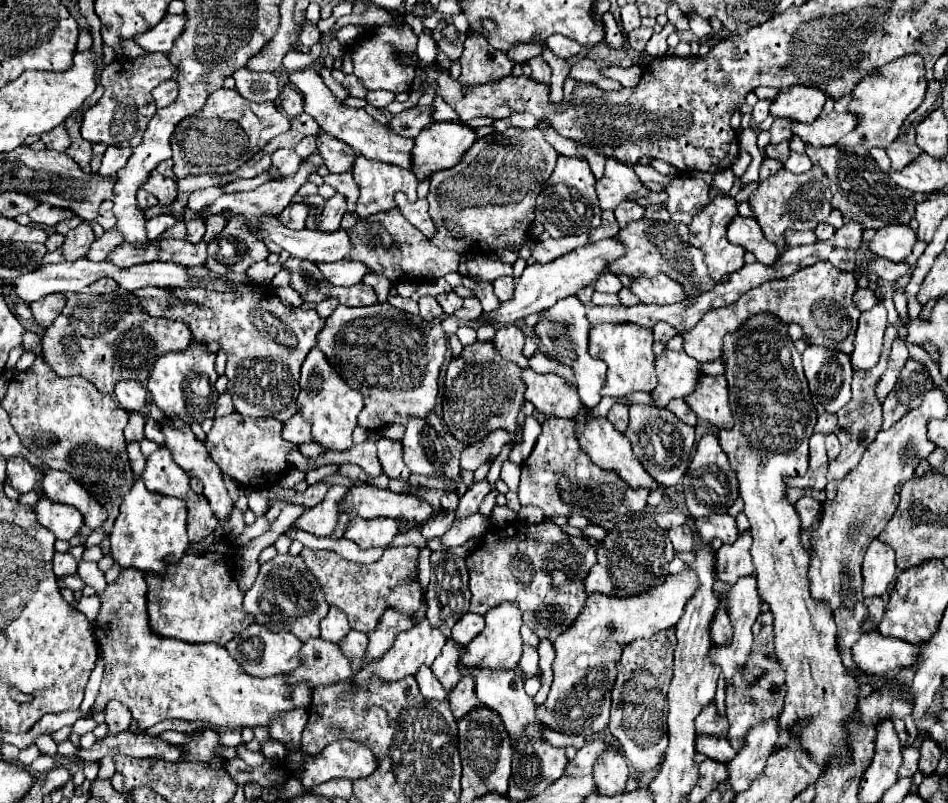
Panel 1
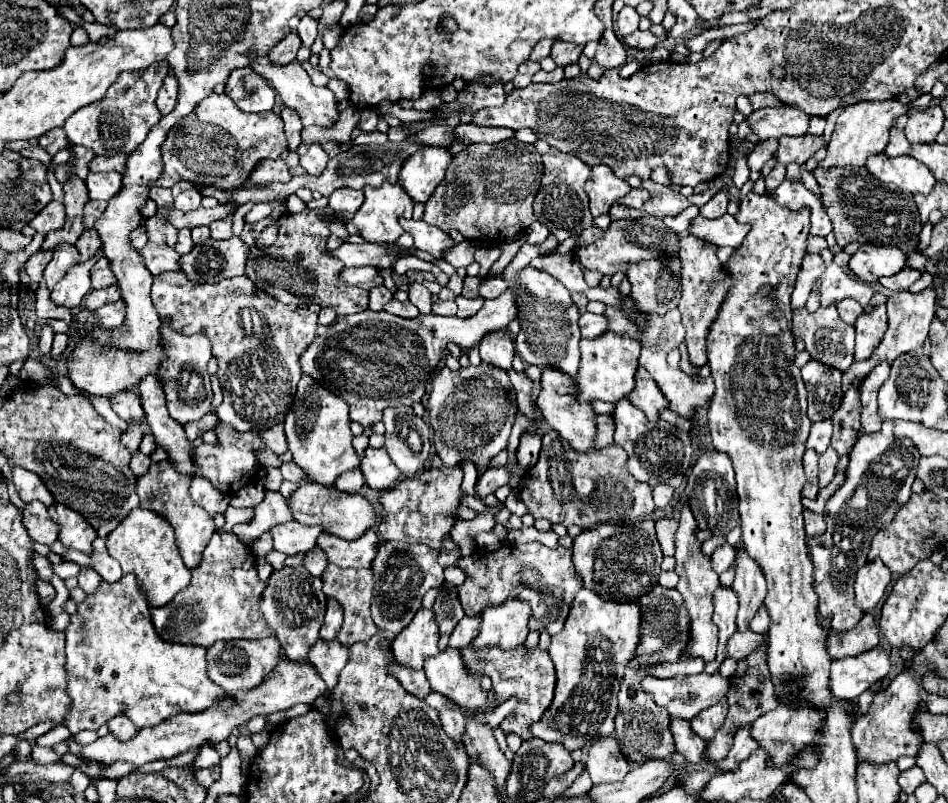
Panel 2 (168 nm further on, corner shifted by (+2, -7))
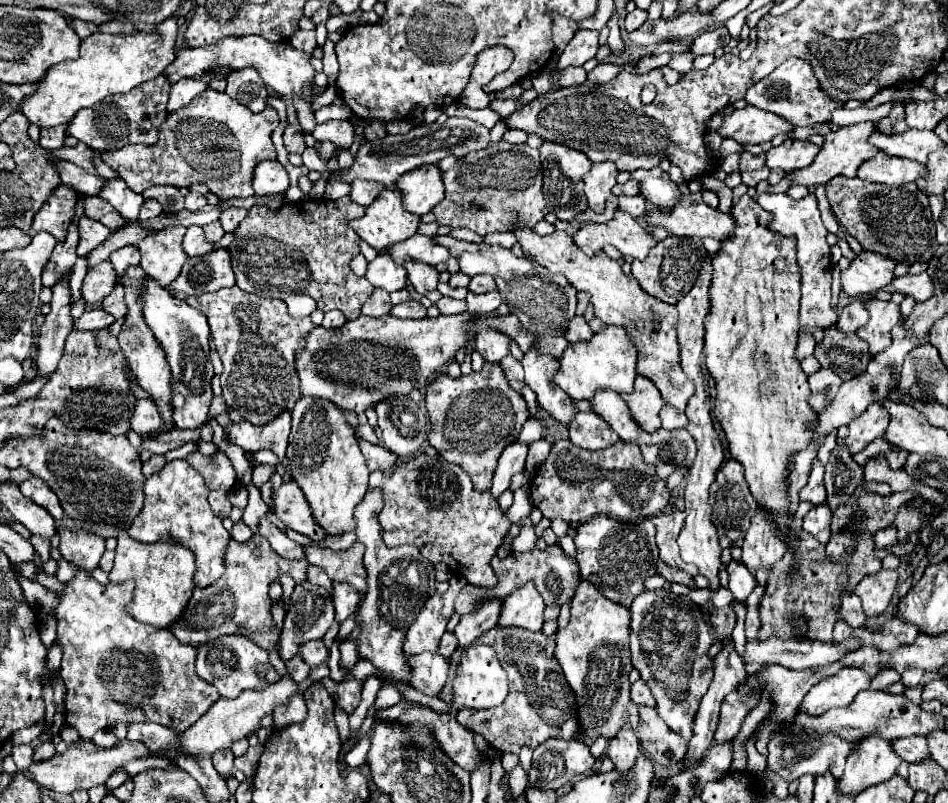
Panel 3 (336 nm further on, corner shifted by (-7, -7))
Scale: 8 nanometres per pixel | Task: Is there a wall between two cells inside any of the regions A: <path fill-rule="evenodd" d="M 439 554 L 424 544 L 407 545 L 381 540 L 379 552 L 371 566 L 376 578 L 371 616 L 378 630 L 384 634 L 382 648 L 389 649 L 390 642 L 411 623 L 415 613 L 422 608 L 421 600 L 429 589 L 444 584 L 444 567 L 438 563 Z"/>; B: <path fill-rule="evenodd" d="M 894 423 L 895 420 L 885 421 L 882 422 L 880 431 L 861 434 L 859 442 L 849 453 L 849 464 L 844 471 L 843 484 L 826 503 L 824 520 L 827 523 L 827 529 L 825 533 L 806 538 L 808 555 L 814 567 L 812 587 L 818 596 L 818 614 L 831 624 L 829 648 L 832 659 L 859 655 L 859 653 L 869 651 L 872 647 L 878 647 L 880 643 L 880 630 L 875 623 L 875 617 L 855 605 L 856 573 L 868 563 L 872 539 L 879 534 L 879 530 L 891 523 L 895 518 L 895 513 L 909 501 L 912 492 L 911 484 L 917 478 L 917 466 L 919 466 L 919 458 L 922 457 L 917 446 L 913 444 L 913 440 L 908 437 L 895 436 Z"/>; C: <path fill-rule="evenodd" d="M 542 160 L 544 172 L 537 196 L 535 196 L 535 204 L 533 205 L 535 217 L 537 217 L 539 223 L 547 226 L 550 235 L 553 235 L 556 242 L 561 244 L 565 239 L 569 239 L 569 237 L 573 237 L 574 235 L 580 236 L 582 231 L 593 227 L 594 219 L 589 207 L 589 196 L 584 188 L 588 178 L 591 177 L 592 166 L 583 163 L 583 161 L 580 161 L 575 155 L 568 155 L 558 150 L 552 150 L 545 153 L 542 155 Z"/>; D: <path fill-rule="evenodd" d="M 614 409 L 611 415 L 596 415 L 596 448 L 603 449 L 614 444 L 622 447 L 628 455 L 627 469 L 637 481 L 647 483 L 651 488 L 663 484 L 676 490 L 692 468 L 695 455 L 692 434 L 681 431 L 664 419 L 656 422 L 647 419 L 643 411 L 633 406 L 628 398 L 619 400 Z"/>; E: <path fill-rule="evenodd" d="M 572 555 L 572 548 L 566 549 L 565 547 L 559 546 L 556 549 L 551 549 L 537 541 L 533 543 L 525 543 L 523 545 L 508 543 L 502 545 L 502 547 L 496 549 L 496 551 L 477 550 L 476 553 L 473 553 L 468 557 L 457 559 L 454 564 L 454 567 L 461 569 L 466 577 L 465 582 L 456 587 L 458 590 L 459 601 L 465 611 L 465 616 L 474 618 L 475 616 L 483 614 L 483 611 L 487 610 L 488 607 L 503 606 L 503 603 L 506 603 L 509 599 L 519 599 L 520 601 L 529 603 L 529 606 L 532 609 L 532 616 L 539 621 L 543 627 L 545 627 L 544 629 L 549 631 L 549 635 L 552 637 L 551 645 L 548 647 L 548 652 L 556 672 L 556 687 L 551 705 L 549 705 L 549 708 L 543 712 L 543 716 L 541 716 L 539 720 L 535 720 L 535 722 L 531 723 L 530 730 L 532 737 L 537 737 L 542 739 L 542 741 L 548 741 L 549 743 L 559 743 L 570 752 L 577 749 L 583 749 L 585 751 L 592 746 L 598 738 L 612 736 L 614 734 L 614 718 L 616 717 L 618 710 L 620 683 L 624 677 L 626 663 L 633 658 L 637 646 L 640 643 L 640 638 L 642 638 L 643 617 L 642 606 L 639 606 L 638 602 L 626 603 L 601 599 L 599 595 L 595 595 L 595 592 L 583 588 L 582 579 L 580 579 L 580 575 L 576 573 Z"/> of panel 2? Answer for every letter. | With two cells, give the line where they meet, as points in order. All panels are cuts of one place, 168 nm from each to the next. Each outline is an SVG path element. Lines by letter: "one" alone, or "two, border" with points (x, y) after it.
A: one
B: two, border (864, 612), (857, 624), (845, 633), (840, 634), (832, 629), (830, 630)
C: one
D: two, border (612, 414), (615, 425), (613, 431), (614, 443)
E: two, border (582, 587), (570, 605), (569, 614), (562, 628), (552, 636)

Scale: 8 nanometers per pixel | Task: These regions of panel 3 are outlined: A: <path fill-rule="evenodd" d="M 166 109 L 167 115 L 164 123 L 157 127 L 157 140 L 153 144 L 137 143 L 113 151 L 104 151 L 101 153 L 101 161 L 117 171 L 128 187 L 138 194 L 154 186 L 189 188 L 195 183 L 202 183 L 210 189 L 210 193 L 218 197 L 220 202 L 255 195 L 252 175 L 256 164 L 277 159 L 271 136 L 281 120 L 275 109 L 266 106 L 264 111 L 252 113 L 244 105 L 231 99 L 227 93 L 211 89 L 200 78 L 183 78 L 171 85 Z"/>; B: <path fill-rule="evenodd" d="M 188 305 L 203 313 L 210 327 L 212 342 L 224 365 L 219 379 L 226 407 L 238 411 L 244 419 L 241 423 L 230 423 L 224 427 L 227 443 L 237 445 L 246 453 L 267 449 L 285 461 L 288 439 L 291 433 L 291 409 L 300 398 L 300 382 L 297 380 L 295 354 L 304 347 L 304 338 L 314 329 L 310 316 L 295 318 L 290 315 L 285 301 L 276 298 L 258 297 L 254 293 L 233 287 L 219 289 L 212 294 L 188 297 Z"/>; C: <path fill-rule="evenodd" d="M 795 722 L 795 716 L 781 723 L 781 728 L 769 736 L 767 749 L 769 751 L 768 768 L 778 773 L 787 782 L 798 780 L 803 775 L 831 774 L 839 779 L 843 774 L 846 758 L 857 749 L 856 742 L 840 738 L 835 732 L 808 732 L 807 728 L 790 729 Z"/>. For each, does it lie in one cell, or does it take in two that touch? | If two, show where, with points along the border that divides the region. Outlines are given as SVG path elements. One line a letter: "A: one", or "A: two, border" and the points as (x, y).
A: two, border (207, 85), (190, 102), (178, 109), (167, 112)
B: two, border (290, 411), (281, 411), (270, 421), (260, 425), (244, 420)
C: one

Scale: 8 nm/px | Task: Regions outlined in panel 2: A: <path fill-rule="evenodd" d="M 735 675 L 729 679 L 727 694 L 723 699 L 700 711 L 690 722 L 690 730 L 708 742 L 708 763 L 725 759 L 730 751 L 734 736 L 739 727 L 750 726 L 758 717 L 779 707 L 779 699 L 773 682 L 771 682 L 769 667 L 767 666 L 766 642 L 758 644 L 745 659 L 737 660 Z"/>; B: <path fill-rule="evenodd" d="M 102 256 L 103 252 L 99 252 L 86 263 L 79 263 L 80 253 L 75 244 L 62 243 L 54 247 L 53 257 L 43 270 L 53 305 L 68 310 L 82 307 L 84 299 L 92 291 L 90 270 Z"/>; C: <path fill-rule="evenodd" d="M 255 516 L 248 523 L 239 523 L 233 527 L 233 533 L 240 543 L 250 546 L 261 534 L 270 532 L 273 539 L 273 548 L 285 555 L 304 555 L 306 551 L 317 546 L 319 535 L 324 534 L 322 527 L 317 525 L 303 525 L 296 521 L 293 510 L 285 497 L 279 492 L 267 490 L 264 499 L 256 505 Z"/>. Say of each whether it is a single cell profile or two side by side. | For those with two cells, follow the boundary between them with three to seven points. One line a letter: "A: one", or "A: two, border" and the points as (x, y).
A: two, border (725, 697), (727, 704), (726, 717), (708, 742)
B: two, border (79, 263), (76, 263), (54, 285), (50, 292)
C: two, border (295, 520), (275, 524), (270, 531)

